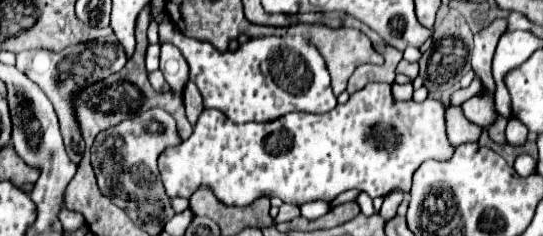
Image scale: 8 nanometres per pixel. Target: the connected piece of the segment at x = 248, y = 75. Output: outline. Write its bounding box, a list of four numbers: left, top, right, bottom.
[159,23,337,123]

